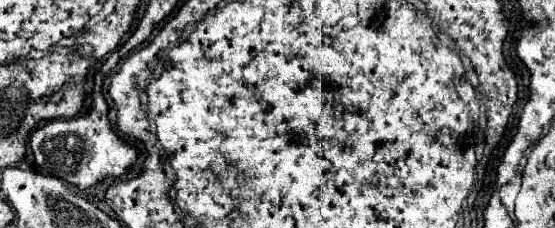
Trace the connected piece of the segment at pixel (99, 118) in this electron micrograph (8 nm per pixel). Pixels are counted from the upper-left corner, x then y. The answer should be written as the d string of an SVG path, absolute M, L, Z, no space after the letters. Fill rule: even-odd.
M94 92L92 108L84 118L50 120L30 136L36 166L44 174L56 176L78 190L88 190L106 178L122 178L138 160L140 150L122 140L108 118L108 102L102 92Z

